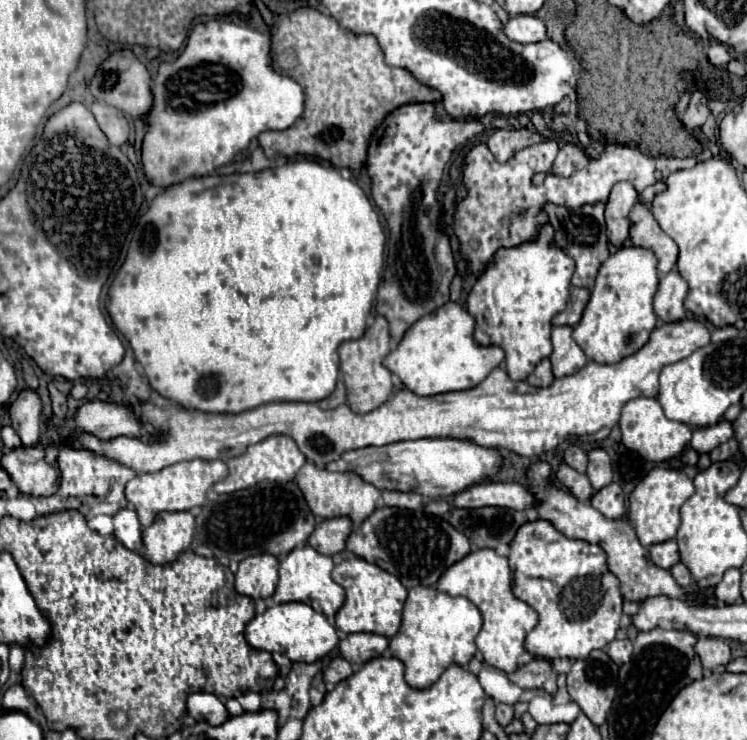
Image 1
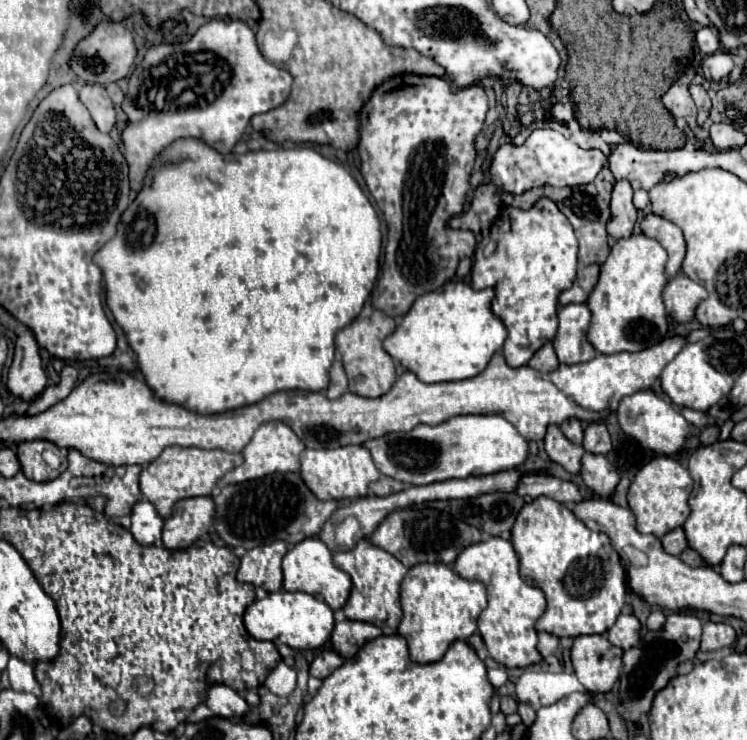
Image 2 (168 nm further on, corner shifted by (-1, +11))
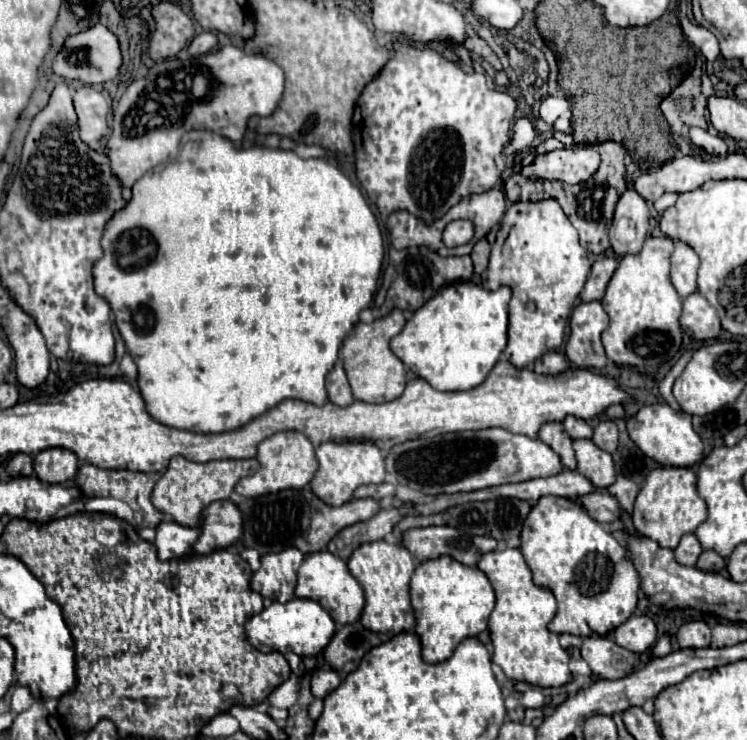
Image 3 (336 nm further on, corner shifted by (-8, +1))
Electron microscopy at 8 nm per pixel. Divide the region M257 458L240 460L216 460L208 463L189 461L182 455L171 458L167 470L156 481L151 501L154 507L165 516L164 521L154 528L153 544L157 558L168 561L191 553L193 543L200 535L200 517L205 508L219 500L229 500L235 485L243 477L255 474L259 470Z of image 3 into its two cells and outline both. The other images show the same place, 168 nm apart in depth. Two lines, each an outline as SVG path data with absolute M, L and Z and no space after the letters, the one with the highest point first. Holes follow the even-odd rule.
M176 455L156 481L151 492L151 501L165 518L170 518L183 527L200 528L201 513L205 508L215 501L229 500L237 482L255 474L259 467L257 458L196 463L182 455Z
M165 518L154 528L156 531L153 544L157 558L168 561L191 553L193 543L200 535L200 528L183 527L179 523Z

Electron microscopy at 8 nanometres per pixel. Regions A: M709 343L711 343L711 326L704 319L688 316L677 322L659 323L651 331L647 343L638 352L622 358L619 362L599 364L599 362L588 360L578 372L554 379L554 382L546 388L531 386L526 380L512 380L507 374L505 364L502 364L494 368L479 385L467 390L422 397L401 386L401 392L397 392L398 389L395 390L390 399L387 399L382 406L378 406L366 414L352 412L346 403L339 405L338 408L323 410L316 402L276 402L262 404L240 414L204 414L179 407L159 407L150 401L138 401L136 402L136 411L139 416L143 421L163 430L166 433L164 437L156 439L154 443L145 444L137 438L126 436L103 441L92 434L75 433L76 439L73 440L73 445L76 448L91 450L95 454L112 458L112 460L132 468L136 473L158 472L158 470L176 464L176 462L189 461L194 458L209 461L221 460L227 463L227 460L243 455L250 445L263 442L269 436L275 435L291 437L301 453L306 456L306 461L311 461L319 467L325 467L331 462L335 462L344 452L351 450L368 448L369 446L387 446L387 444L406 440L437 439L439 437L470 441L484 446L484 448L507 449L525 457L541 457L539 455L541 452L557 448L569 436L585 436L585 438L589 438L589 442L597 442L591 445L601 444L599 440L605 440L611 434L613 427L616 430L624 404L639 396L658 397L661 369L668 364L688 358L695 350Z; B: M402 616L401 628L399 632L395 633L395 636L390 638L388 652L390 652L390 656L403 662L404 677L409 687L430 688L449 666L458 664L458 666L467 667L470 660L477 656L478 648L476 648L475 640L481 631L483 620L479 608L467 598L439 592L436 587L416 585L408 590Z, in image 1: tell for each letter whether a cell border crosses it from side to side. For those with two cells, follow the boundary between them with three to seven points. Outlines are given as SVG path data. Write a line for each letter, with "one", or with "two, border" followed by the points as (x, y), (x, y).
A: one
B: one

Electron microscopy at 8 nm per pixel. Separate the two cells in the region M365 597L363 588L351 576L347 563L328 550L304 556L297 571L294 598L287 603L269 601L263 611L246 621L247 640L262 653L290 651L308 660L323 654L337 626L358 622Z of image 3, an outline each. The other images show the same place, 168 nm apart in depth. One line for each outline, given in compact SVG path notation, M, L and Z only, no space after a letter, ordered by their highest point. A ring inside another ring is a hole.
M328 550L309 553L304 556L304 560L297 571L294 596L312 599L319 603L323 609L329 612L337 626L358 622L365 605L363 588L351 576L347 563Z
M294 596L287 603L269 601L263 611L253 615L246 621L245 633L247 640L255 649L262 653L277 651L285 654L290 651L299 657L308 660L316 655L323 654L335 634L337 624L316 601Z

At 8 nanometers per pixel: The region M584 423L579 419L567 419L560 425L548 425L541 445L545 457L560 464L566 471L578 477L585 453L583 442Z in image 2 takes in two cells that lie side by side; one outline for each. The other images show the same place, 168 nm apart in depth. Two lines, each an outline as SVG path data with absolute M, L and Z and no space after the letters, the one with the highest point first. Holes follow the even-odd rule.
M572 418L563 421L559 426L571 443L582 445L584 423L579 419Z
M548 425L545 437L541 440L545 457L560 464L566 471L578 477L581 460L585 453L582 445L576 445L562 433L559 425Z

